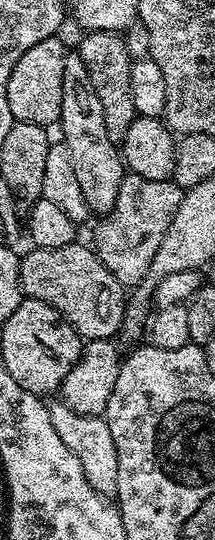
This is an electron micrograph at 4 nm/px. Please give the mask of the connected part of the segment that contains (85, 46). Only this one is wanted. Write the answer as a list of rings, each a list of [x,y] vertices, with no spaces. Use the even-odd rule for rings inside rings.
[[[88,31],[83,36],[78,52],[82,63],[86,65],[86,75],[90,75],[94,95],[102,99],[102,116],[106,122],[106,135],[111,141],[123,142],[126,131],[130,131],[130,123],[134,123],[137,118],[134,99],[130,99],[130,67],[134,59],[126,51],[124,38],[120,33]]]

